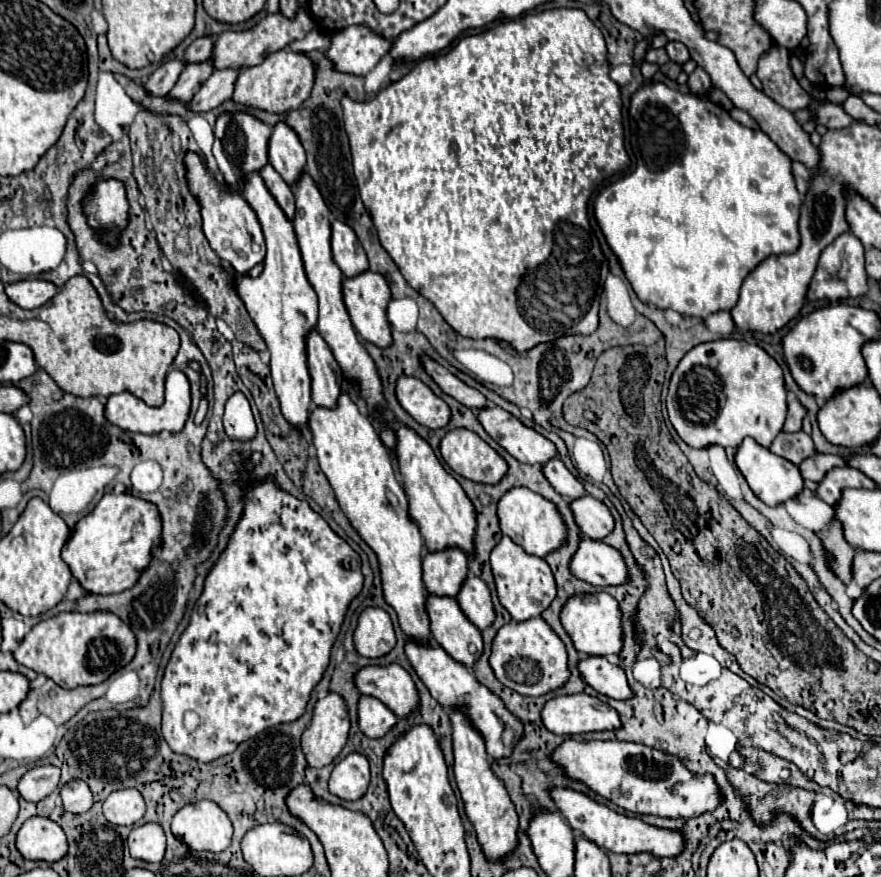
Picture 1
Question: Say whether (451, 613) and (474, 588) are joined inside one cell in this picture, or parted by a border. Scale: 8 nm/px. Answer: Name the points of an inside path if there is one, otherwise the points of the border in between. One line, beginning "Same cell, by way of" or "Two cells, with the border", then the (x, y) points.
Two cells, with the border (457, 600), (464, 615), (481, 632)

